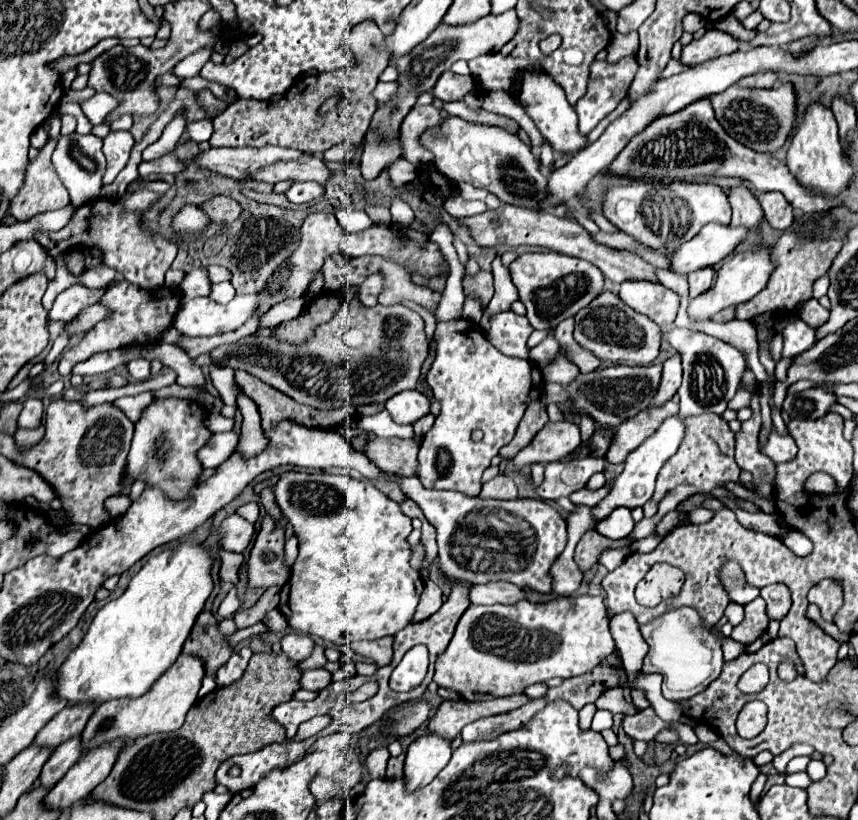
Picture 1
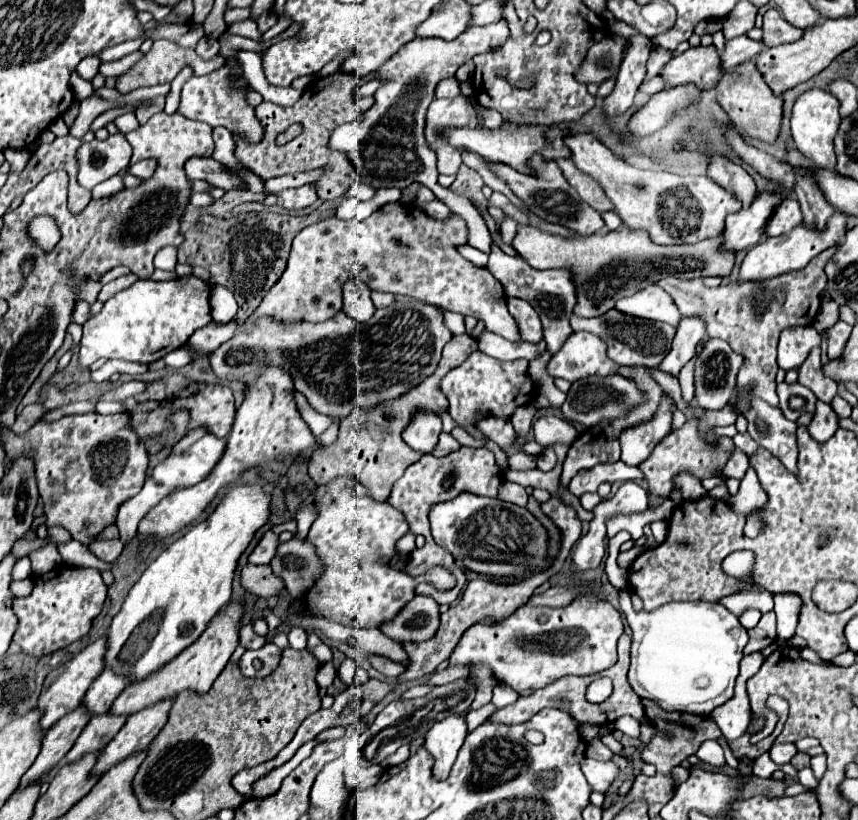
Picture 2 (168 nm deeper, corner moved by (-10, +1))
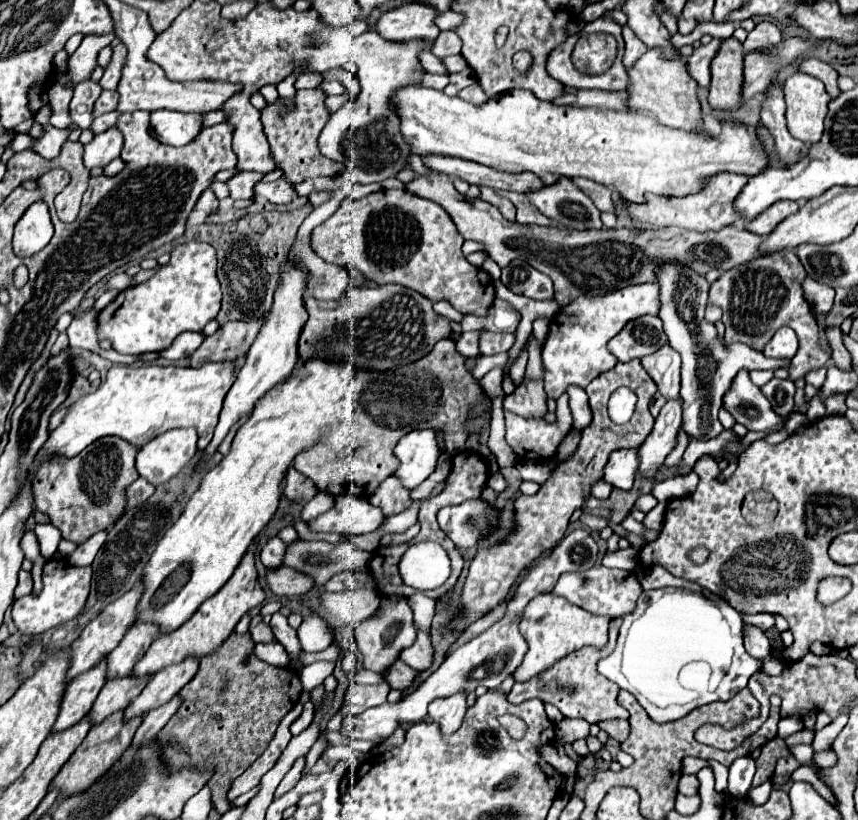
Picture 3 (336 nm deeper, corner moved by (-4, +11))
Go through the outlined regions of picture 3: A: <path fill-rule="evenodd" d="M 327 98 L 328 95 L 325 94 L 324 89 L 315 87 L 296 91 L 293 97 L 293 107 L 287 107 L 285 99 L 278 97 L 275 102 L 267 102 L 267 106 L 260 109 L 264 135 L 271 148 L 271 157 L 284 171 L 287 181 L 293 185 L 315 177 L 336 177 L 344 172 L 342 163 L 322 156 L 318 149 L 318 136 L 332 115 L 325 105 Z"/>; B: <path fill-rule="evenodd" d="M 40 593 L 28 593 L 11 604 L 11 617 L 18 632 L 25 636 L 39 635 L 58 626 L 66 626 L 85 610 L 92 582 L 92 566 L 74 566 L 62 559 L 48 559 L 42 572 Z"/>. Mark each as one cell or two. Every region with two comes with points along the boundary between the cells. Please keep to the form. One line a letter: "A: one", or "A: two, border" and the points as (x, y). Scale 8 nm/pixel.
A: one
B: one

